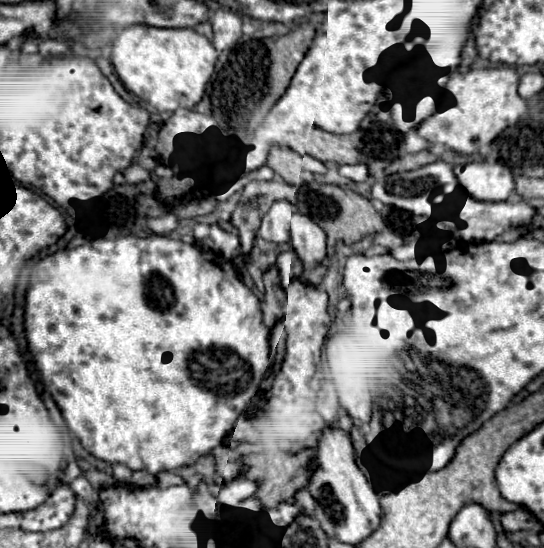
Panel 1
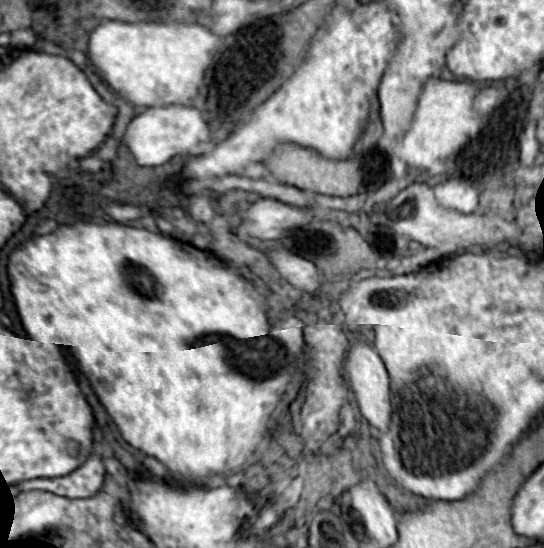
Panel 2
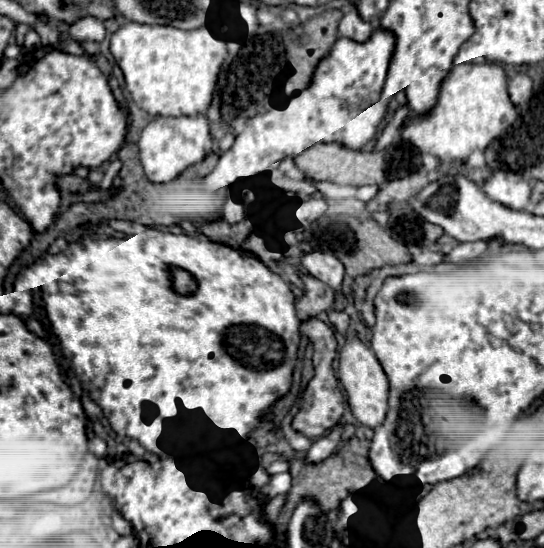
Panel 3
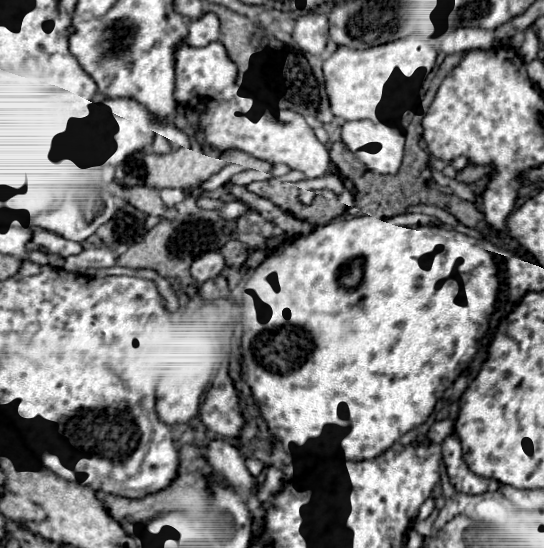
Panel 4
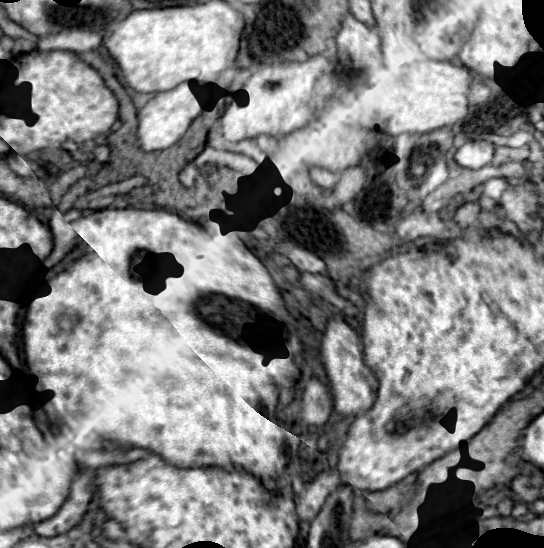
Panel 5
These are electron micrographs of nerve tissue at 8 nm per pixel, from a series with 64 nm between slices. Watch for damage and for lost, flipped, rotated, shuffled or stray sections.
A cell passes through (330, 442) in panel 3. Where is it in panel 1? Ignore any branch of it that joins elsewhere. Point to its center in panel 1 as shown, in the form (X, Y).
(327, 399)

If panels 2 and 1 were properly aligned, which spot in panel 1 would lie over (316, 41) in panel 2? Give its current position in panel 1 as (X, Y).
(306, 70)

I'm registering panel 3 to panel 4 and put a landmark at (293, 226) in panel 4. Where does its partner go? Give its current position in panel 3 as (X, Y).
(245, 239)

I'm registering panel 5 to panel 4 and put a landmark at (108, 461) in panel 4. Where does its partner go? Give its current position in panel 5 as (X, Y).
(409, 445)

